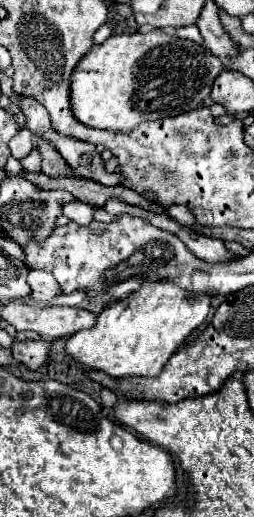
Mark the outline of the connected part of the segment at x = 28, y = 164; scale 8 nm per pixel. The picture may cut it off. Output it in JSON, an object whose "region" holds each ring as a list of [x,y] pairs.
{"region":[[[33,148],[33,152],[25,160],[21,160],[21,164],[27,172],[39,172],[41,170],[41,158],[39,158],[37,148]]]}

